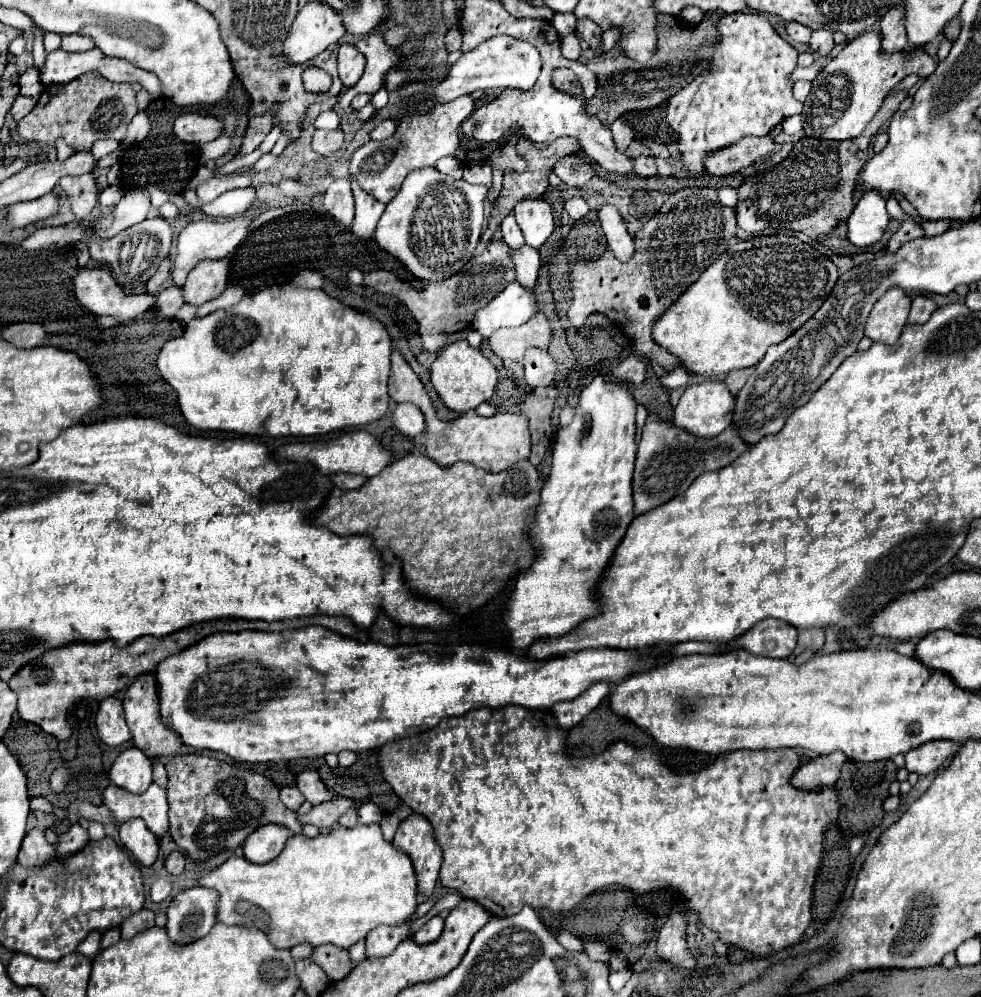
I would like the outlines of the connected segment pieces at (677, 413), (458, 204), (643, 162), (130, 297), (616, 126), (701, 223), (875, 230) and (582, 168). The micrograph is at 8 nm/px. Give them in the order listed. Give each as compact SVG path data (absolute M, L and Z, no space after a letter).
M720 380L692 384L674 408L674 424L700 438L712 438L730 426L724 418L734 408L734 396Z
M422 168L410 172L394 196L390 204L386 204L386 212L382 214L376 228L376 242L382 250L392 254L402 262L402 266L422 282L440 282L444 278L454 276L462 270L462 266L474 256L476 244L482 232L482 202L488 194L488 188L482 184L468 184L464 180L452 180L442 176L434 168Z
M634 156L634 170L638 176L654 176L656 164L652 156Z
M94 268L94 270L78 270L74 278L74 292L84 310L88 310L94 316L112 316L118 320L118 324L126 324L134 320L138 314L144 314L150 310L156 302L150 294L130 294L122 286L116 284L116 280L110 276L108 268Z
M618 118L610 124L610 132L612 132L612 138L614 138L614 144L620 152L624 152L628 148L628 144L634 140L634 132L632 128L628 126L628 122L624 118Z
M684 188L674 192L664 206L658 210L658 214L654 218L650 218L636 234L634 234L634 242L636 242L636 252L632 256L630 262L620 262L610 250L604 252L602 258L598 260L578 260L572 264L572 274L570 274L570 286L574 292L574 298L570 300L570 310L568 310L568 320L580 328L582 320L586 320L592 312L600 312L606 314L610 320L622 324L622 328L626 330L628 338L634 344L634 354L630 354L620 366L614 368L614 378L626 382L626 384L640 384L642 382L642 372L644 372L644 364L640 360L640 356L646 358L654 358L658 360L664 370L674 370L676 366L680 366L680 362L668 354L664 348L660 348L654 340L652 340L652 324L654 320L692 284L698 280L698 276L718 260L718 256L728 248L728 240L736 234L736 212L724 204L720 204L718 194L714 188Z
M866 192L848 218L848 240L860 248L876 244L884 236L888 222L886 200L878 192Z
M576 154L566 156L562 160L558 160L558 164L554 166L554 174L572 188L582 188L592 176L594 176L594 166L586 164L584 160L580 160Z

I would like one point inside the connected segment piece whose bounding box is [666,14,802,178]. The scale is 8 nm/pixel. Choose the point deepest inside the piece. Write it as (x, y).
(747, 91)

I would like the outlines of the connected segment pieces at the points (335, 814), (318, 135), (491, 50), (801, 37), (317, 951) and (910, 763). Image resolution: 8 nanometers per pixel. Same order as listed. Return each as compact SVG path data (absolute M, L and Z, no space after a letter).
M336 796L328 802L322 802L318 806L312 806L312 810L306 816L300 816L302 824L314 824L320 830L326 830L330 826L334 826L338 822L338 818L348 810L358 806L358 802L354 798L346 798L346 796Z
M314 130L312 134L312 150L318 152L320 156L330 156L336 150L340 150L344 142L344 132L342 130Z
M492 36L482 46L462 54L460 60L452 66L448 78L444 82L440 82L432 92L424 94L420 100L416 100L416 98L400 100L394 108L394 114L390 114L390 118L396 122L402 122L402 118L412 112L426 114L434 104L444 104L458 96L476 92L476 90L486 90L486 88L530 90L538 78L538 72L540 72L540 54L536 48L530 48L528 42L522 42L522 40L516 40L510 36Z
M788 22L788 24L786 24L786 32L788 32L788 36L790 36L794 42L800 42L800 44L808 44L810 34L812 34L810 28L806 28L804 24L798 24L798 22Z
M328 944L314 948L312 960L318 966L322 966L322 970L328 974L330 980L342 980L352 970L348 950L334 948L334 946L328 946Z
M952 740L926 742L906 754L906 770L916 772L916 774L930 774L946 760L948 754L958 752L958 748L960 748L960 744L956 744Z

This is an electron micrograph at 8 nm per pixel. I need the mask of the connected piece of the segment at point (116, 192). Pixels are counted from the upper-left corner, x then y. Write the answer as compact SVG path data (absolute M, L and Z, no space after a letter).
M109 186L100 194L99 202L102 206L116 205L124 194L125 192L120 186Z

